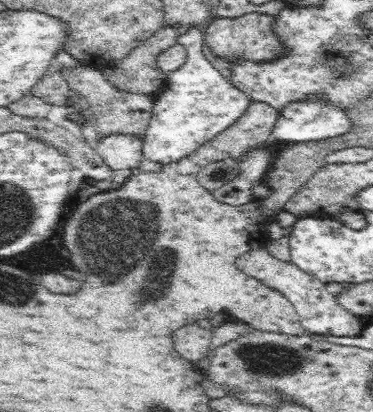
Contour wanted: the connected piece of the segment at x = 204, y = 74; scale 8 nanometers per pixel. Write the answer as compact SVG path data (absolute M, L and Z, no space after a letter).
M190 29L177 37L177 43L186 49L187 59L181 68L164 72L161 83L151 93L152 110L150 110L150 121L145 138L141 142L144 159L163 165L180 160L180 158L212 141L214 137L218 137L220 133L230 129L246 114L251 104L251 100L246 93L236 88L212 66L211 62L208 62L208 59L202 53L203 40L204 34L200 29Z

